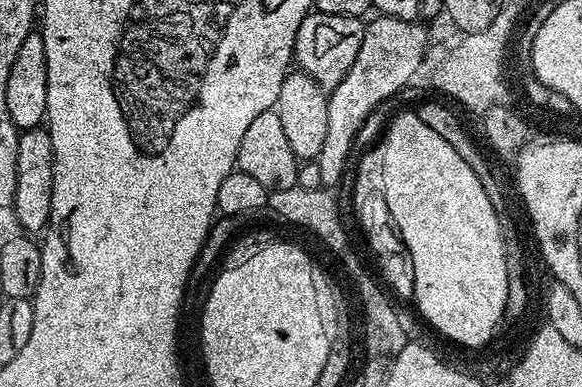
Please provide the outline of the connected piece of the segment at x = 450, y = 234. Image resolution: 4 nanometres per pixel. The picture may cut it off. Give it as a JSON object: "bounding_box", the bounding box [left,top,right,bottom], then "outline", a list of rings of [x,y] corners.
{"bounding_box":[382,113,507,347],"outline":[[[396,113],[395,116],[387,123],[385,133],[382,138],[387,141],[387,197],[388,210],[391,213],[391,219],[395,223],[398,234],[407,234],[407,242],[411,242],[411,254],[415,254],[415,265],[409,268],[409,275],[415,281],[415,306],[419,309],[419,314],[432,326],[435,330],[440,330],[445,337],[451,342],[460,342],[463,346],[483,346],[486,347],[491,337],[495,334],[499,322],[504,321],[506,312],[506,294],[507,294],[507,278],[506,278],[506,244],[503,242],[504,223],[499,223],[499,214],[495,211],[495,202],[486,195],[486,189],[481,186],[481,180],[473,172],[473,168],[469,168],[469,164],[465,164],[465,160],[461,160],[461,156],[457,156],[453,144],[448,144],[444,137],[439,136],[437,132],[433,132],[433,128],[428,128],[422,120],[419,119],[418,113],[411,114]]]}

